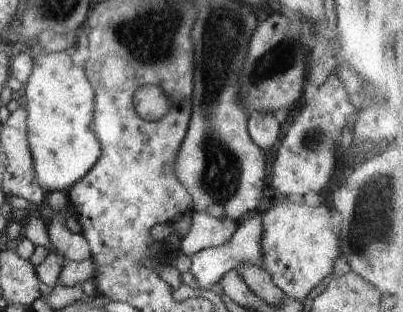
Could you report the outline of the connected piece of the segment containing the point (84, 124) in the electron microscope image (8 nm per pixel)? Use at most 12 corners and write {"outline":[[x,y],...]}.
{"outline":[[32,48],[27,136],[44,193],[100,159],[95,93],[65,51]]}

